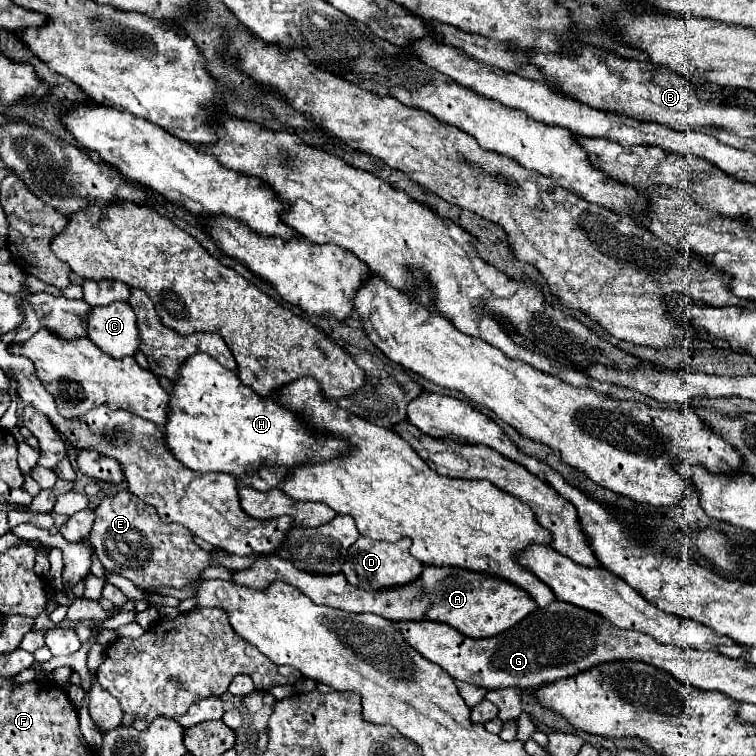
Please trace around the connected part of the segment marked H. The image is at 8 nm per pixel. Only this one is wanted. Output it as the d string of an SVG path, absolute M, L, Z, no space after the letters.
M194 353L180 365L180 373L172 381L166 423L160 429L166 449L188 469L220 471L234 477L256 471L260 465L320 463L348 449L340 439L312 435L292 411L242 385L234 371L224 369L208 353Z

